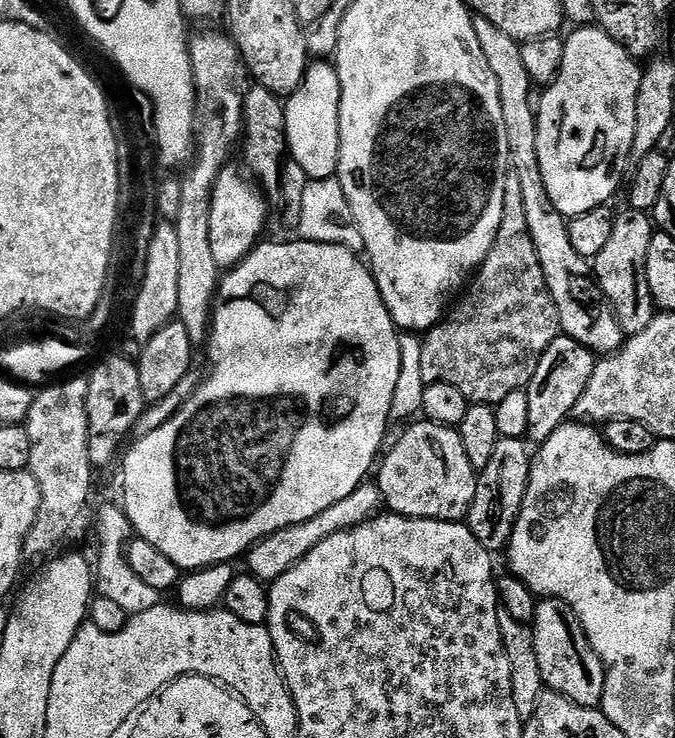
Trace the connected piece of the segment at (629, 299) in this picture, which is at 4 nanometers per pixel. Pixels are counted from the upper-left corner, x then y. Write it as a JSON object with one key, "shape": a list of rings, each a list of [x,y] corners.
{"shape":[[[621,208],[621,212],[615,213],[610,240],[594,258],[594,275],[625,333],[635,334],[646,330],[654,315],[650,282],[646,282],[646,250],[650,250],[654,220],[642,210]]]}

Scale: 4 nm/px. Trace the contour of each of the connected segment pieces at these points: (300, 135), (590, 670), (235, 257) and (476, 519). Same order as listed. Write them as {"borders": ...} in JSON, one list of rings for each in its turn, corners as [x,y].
{"borders":[[[[309,63],[300,87],[284,104],[285,138],[291,159],[305,171],[309,180],[328,180],[340,166],[340,83],[331,63]]],[[[541,599],[530,627],[538,654],[538,670],[542,670],[545,685],[578,706],[600,708],[604,698],[604,664],[590,646],[570,605],[564,600]]],[[[221,174],[212,189],[210,250],[214,250],[214,262],[221,270],[239,264],[256,247],[261,239],[260,231],[264,228],[264,219],[270,212],[264,192],[255,183],[249,183],[240,176]]],[[[501,436],[494,446],[494,454],[490,454],[490,462],[486,462],[486,466],[479,469],[474,502],[468,511],[466,523],[474,538],[482,542],[487,552],[499,554],[507,549],[512,527],[522,510],[533,457],[527,446],[529,447],[521,437]]]]}

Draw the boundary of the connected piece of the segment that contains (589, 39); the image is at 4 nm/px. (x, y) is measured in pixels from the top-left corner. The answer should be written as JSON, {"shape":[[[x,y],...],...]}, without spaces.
{"shape":[[[580,26],[574,32],[566,36],[564,40],[564,53],[560,68],[556,71],[556,78],[543,89],[544,97],[539,97],[538,111],[536,113],[536,145],[538,146],[538,166],[542,166],[542,182],[546,182],[546,194],[550,194],[550,202],[558,206],[558,210],[565,218],[571,218],[578,214],[586,214],[586,210],[594,210],[609,203],[608,199],[616,192],[616,184],[612,181],[612,167],[619,162],[620,156],[628,156],[632,150],[634,138],[634,106],[638,98],[638,86],[640,85],[641,65],[619,44],[614,38],[605,34],[599,26]]]}

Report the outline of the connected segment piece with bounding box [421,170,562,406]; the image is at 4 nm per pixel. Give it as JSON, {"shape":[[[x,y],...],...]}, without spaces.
{"shape":[[[511,170],[506,174],[502,226],[467,288],[468,293],[451,305],[440,323],[423,333],[422,378],[426,384],[445,380],[458,386],[468,401],[495,406],[506,394],[527,389],[546,346],[562,332],[526,226],[522,185]]]}

